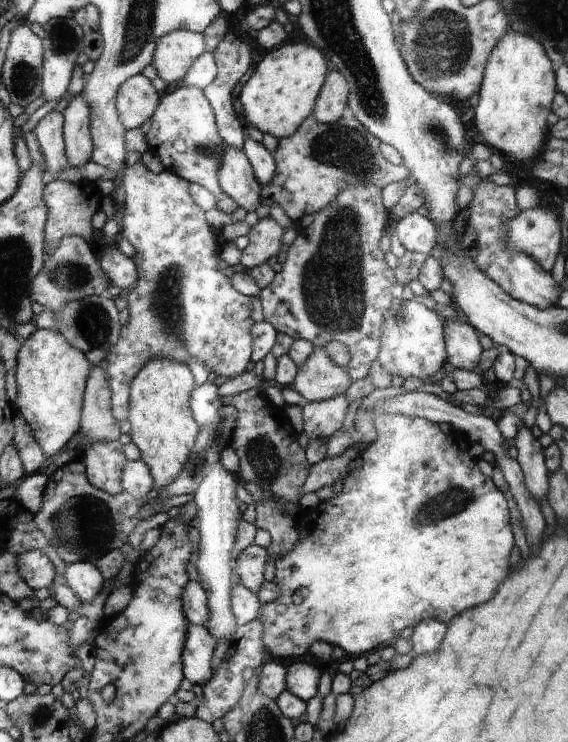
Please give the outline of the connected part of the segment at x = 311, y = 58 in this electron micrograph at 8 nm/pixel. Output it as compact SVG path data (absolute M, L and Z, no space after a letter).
M292 43L270 50L260 62L254 65L253 74L249 76L240 93L240 102L244 107L244 119L249 126L254 126L264 134L272 134L275 138L288 138L295 135L302 126L306 116L310 116L314 108L314 100L319 98L320 91L327 78L328 66L324 55L314 46L304 43Z

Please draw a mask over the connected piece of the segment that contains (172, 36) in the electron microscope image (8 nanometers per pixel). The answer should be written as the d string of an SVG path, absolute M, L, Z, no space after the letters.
M178 29L159 40L151 65L166 84L181 84L195 60L206 50L206 38L203 34Z

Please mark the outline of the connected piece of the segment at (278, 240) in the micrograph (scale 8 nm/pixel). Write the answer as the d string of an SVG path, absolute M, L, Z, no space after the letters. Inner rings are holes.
M272 217L260 219L249 231L250 241L242 251L242 266L245 269L260 266L272 256L278 255L285 231Z

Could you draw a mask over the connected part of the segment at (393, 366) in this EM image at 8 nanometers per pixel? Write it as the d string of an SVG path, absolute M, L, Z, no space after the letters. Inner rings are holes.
M394 298L390 310L386 314L386 322L384 323L383 346L380 347L380 364L382 368L390 374L392 379L395 376L398 378L414 377L420 378L421 381L430 383L432 374L436 374L444 362L446 362L446 350L444 350L444 328L442 322L438 318L436 311L428 310L426 306L422 306L416 299Z

